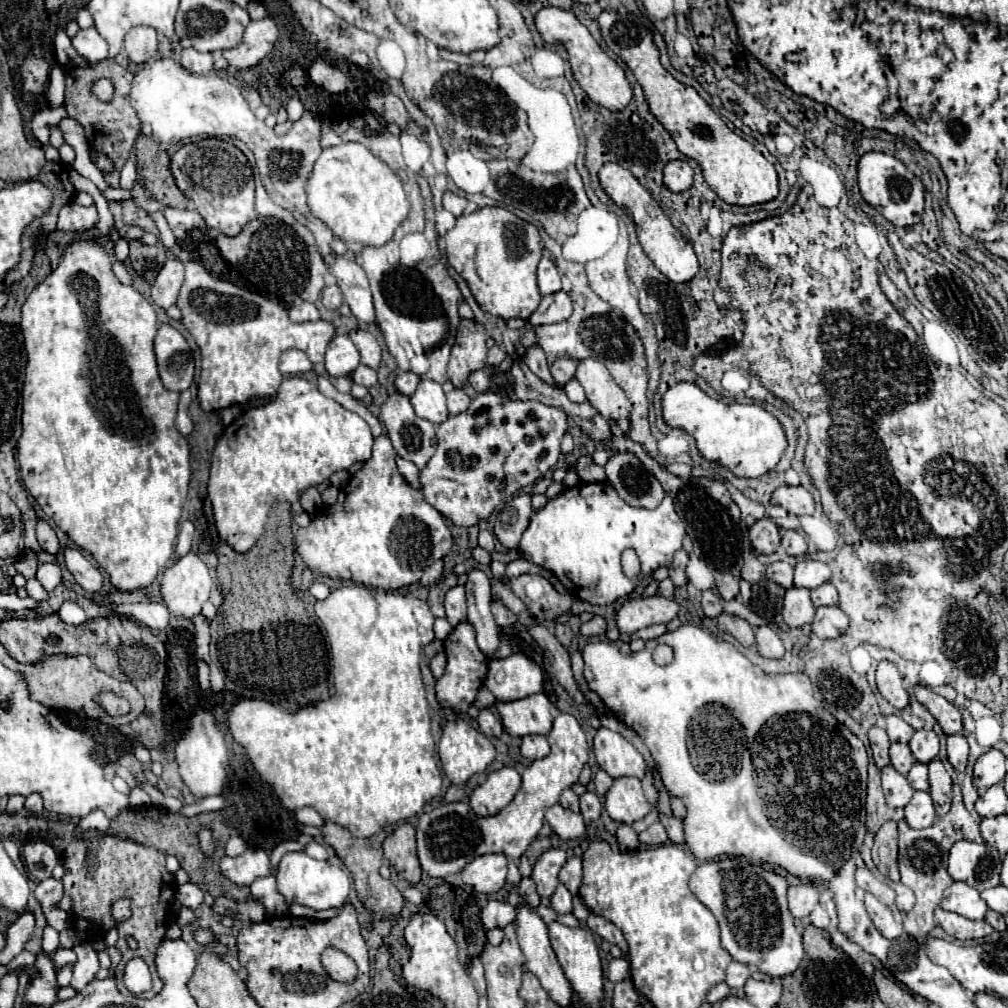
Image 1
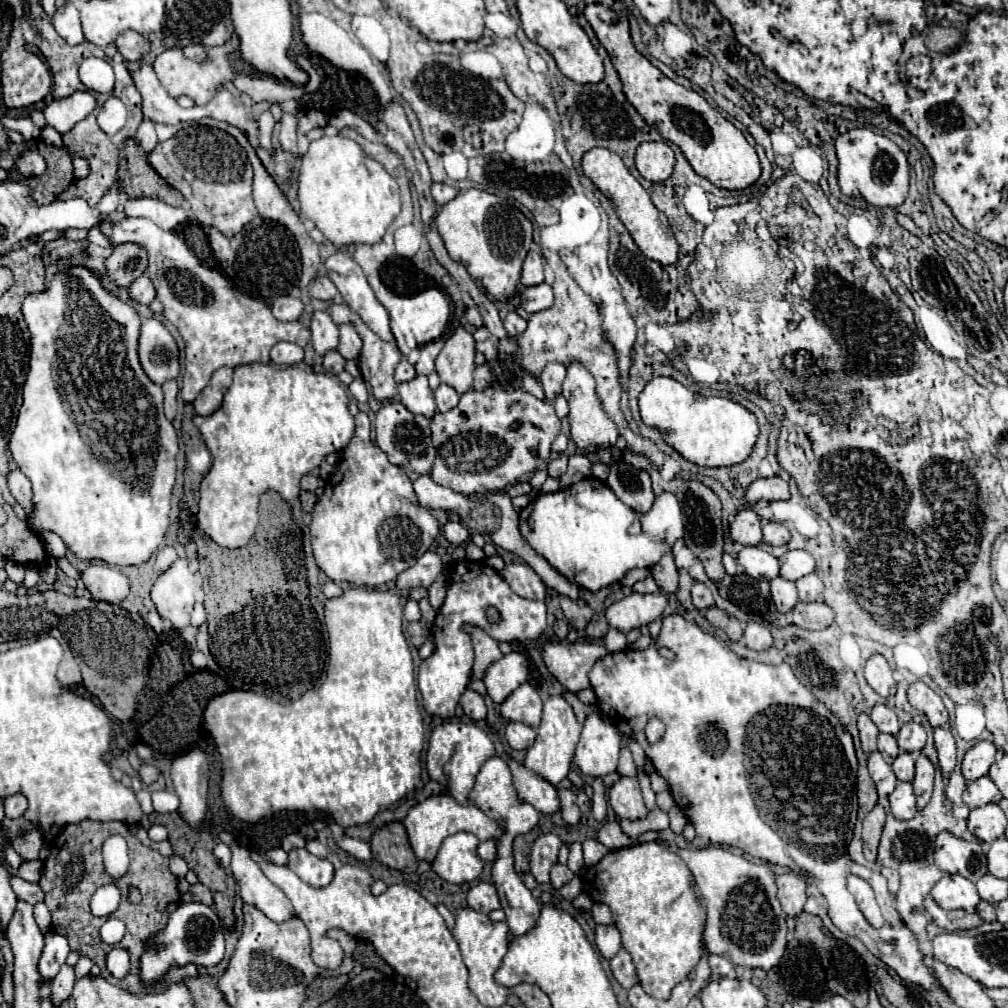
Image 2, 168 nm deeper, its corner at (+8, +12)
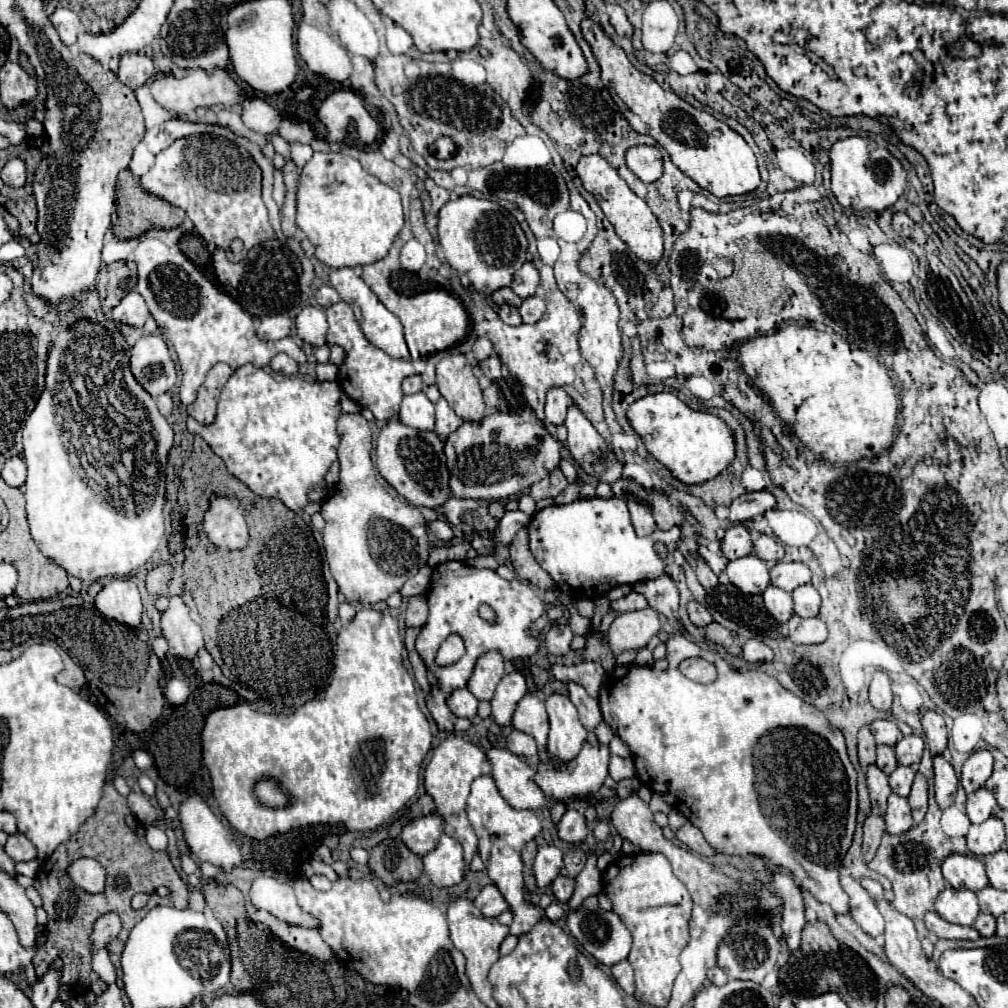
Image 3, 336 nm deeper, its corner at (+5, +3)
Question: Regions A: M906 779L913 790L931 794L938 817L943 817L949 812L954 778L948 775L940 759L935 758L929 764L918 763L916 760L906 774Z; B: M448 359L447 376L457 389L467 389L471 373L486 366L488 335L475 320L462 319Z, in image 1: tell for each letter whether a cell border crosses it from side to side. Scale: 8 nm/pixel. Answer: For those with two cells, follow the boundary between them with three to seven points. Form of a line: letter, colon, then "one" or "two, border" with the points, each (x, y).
A: two, border (928, 764), (928, 778), (928, 791)
B: one

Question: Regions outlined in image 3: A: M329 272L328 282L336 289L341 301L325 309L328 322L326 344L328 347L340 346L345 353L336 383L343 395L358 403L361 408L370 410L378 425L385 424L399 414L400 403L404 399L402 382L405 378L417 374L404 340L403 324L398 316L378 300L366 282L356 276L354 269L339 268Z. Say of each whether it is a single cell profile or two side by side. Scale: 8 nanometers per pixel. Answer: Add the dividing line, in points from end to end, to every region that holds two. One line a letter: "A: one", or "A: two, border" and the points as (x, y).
A: two, border (341, 301), (343, 300), (350, 307), (357, 325), (372, 343), (392, 357), (410, 361)

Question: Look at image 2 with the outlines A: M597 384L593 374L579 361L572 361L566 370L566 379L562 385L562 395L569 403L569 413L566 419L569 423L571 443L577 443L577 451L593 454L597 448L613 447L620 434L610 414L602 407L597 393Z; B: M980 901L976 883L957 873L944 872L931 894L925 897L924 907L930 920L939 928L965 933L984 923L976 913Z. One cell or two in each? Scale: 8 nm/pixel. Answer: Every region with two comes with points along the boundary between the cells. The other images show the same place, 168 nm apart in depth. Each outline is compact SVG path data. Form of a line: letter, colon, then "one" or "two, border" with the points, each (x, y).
A: one
B: two, border (930, 894), (945, 909), (962, 908), (975, 912)

